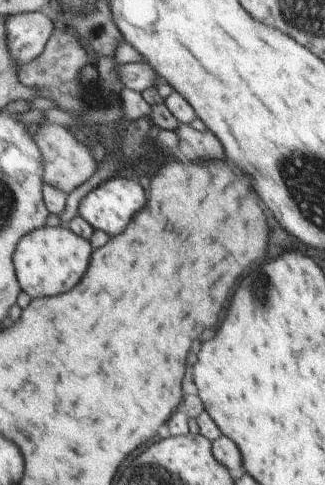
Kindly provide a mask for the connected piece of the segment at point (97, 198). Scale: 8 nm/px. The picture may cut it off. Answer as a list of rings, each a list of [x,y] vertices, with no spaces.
[[[116,176],[103,180],[96,188],[83,197],[78,206],[79,215],[90,223],[95,230],[107,231],[109,235],[119,235],[131,221],[131,217],[143,209],[147,197],[139,183],[135,183],[135,176]]]

